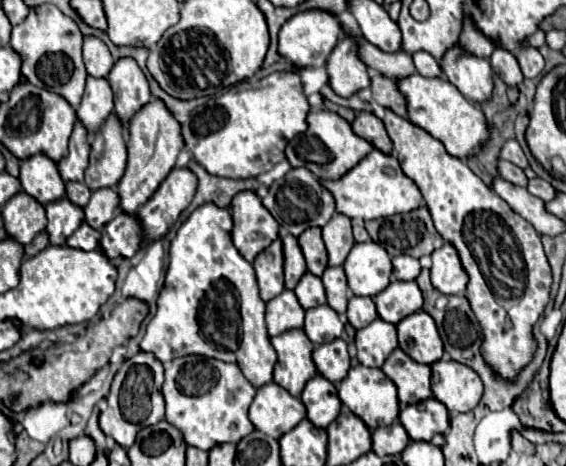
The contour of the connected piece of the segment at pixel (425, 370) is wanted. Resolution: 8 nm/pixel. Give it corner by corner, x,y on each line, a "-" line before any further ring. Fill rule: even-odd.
395,349
385,361
385,375
395,383
401,405
413,405
431,397
431,367
413,361
403,349

